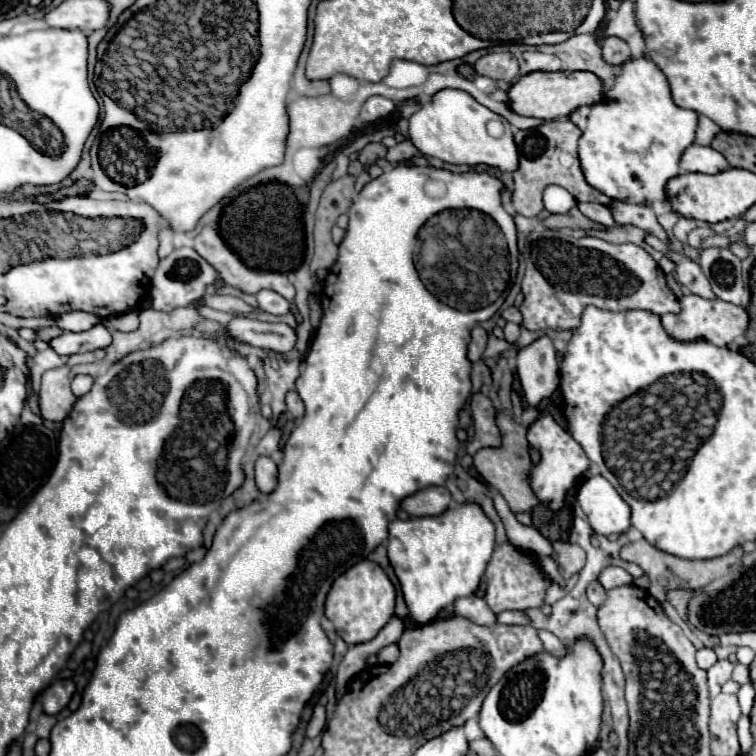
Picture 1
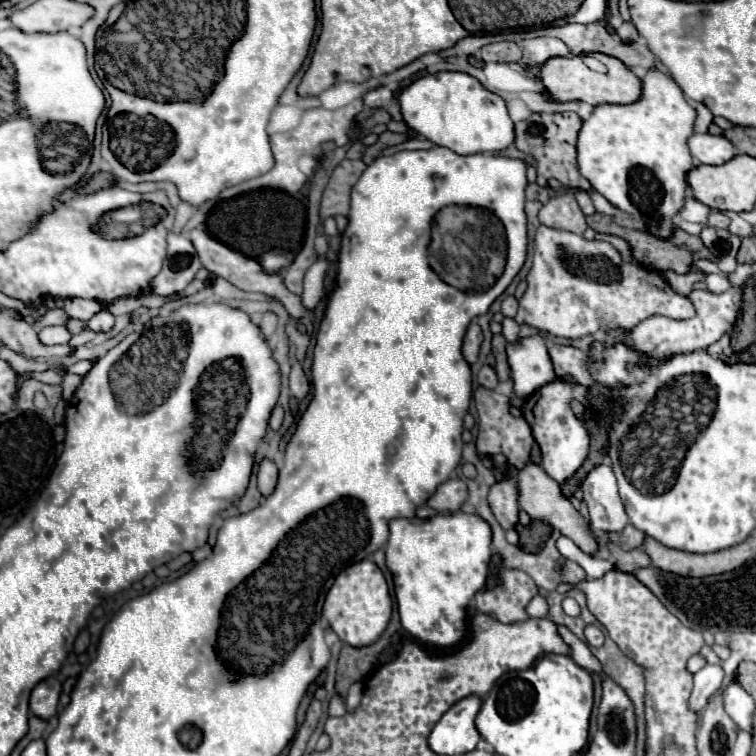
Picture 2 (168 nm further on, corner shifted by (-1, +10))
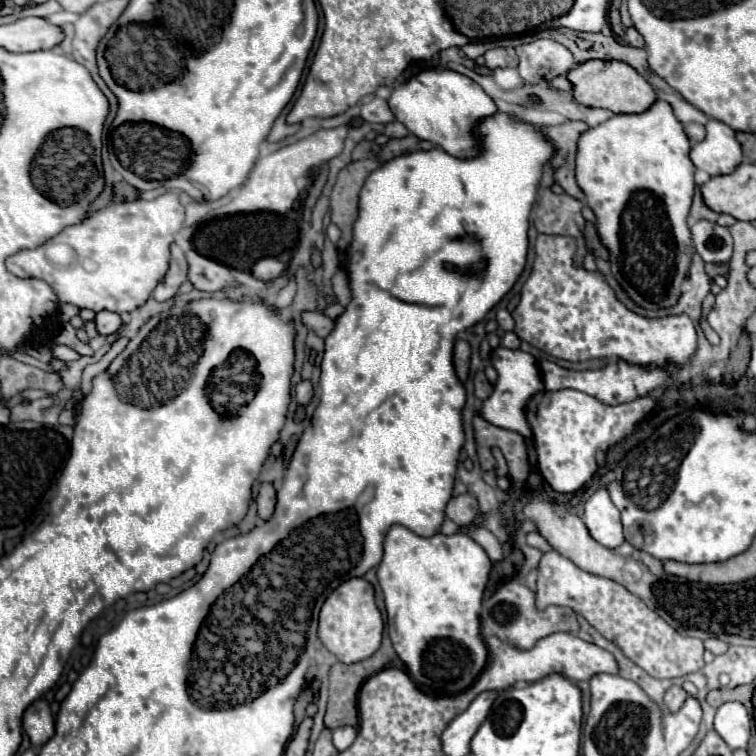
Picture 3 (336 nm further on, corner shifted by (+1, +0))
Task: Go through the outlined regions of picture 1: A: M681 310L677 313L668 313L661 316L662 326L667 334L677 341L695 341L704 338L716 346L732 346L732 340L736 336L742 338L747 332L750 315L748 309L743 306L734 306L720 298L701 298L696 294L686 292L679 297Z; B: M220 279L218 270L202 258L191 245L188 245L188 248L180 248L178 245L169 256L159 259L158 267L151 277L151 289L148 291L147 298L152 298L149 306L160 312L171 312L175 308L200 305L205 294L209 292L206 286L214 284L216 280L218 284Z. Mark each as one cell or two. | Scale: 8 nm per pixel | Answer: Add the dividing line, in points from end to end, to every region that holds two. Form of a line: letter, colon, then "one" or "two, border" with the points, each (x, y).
A: one
B: one

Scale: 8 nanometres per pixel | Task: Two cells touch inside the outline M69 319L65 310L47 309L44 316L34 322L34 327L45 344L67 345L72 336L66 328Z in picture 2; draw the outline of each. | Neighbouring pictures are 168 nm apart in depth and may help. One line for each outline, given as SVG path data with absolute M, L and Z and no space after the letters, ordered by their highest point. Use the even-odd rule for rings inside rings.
M47 309L44 316L36 322L34 322L34 327L37 329L42 329L44 327L49 327L52 325L66 325L69 323L70 317L67 312L62 309Z
M52 325L37 331L45 344L67 345L72 336L66 325Z

